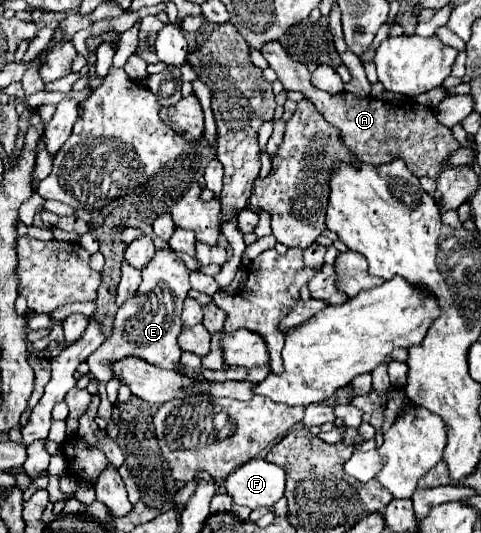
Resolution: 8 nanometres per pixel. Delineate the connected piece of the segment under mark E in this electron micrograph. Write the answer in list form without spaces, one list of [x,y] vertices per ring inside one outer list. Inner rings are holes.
[[[162,248],[162,250],[156,250],[156,256],[144,266],[142,270],[142,284],[140,288],[136,290],[136,294],[132,298],[128,298],[120,308],[118,308],[118,314],[116,314],[116,320],[114,320],[114,332],[112,336],[96,350],[98,356],[102,358],[108,358],[108,360],[120,360],[120,358],[126,358],[126,356],[138,356],[154,366],[160,366],[160,368],[174,368],[178,370],[178,362],[180,362],[180,346],[176,344],[176,336],[180,334],[182,330],[182,320],[180,320],[180,312],[182,312],[182,302],[186,300],[188,296],[188,290],[190,290],[190,282],[188,282],[188,274],[190,270],[186,268],[186,264],[168,248]]]

